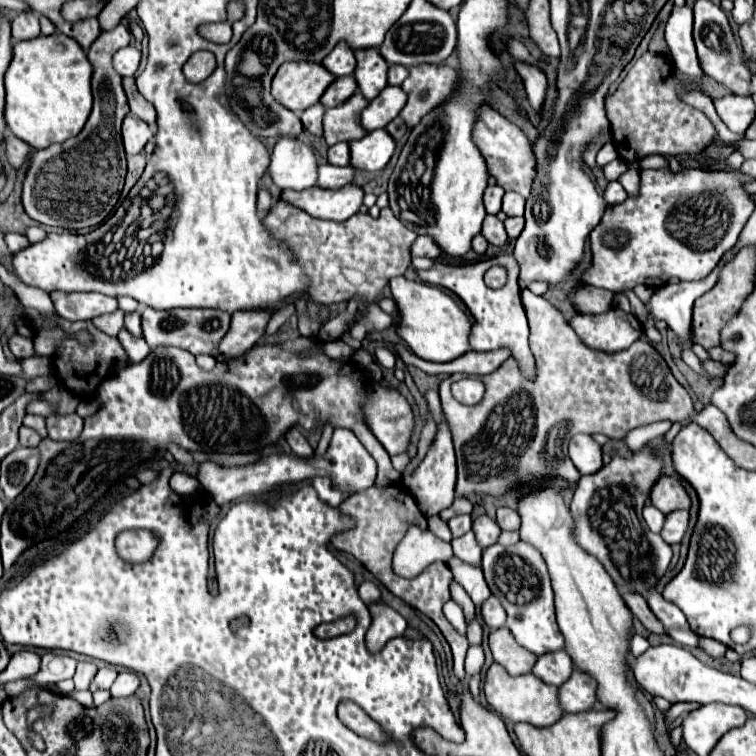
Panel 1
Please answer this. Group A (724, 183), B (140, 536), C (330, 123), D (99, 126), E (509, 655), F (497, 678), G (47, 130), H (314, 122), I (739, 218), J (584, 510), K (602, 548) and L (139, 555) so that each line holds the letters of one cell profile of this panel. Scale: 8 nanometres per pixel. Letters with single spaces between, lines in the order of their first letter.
A I
B L
C
D
E
F
G
H
J K

